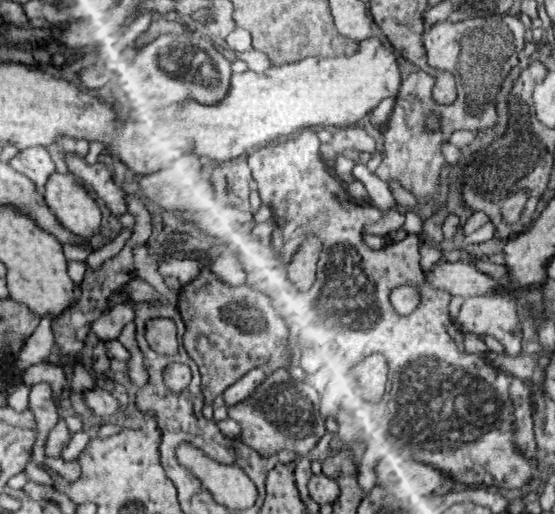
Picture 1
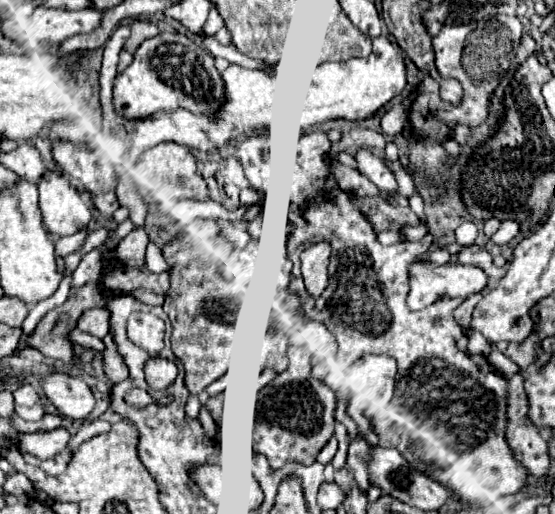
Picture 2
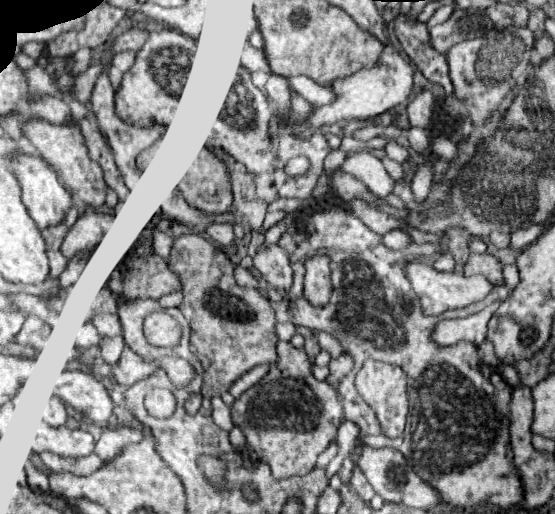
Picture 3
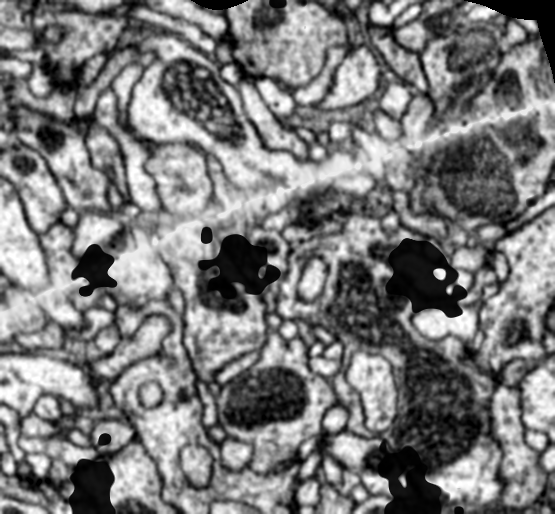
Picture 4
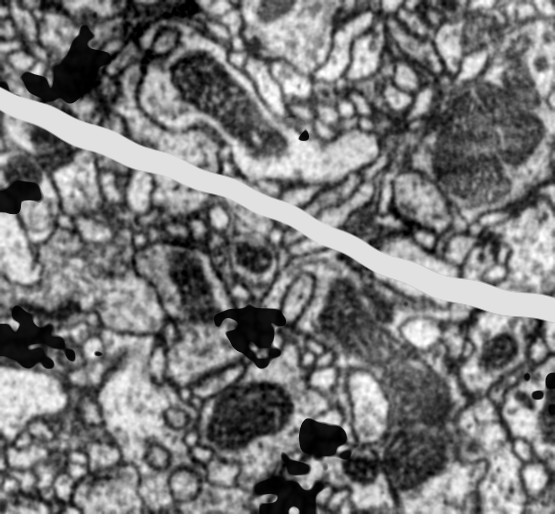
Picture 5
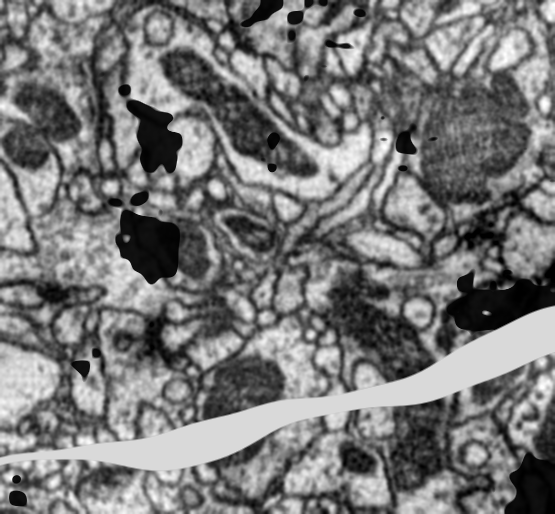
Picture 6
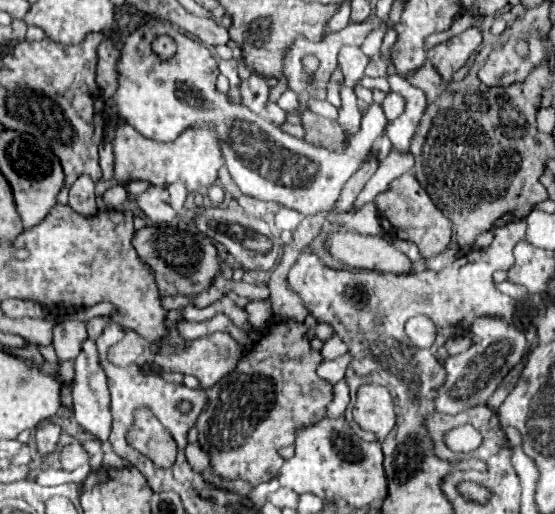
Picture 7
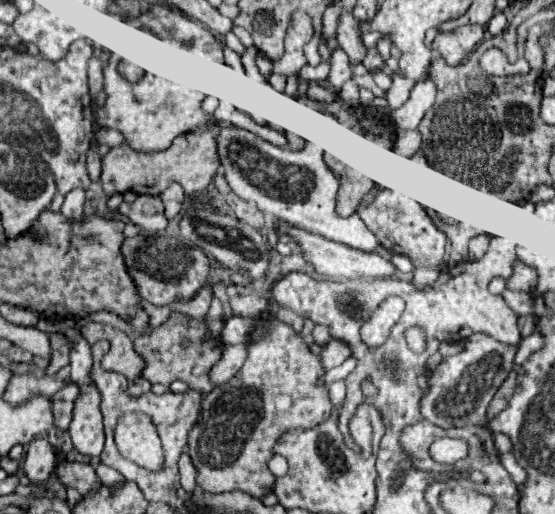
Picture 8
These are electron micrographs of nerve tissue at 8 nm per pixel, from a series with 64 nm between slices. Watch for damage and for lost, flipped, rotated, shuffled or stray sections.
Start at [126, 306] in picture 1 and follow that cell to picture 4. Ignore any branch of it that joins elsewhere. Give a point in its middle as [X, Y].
[97, 318]

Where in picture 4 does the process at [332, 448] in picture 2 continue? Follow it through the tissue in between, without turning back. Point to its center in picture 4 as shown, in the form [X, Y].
[311, 445]

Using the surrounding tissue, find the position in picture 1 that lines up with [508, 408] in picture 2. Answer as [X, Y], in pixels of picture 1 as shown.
[502, 406]

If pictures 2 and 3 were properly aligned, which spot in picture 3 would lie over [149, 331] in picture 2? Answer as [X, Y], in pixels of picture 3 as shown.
[167, 331]

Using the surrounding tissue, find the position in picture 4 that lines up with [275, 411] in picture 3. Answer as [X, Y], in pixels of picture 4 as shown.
[263, 400]

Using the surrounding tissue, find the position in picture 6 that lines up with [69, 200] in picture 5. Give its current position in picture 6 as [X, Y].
[72, 175]

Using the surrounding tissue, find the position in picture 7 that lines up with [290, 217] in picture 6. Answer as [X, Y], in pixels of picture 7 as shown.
[291, 223]

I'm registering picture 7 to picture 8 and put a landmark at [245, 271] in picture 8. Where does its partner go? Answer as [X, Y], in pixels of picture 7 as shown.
[251, 260]

